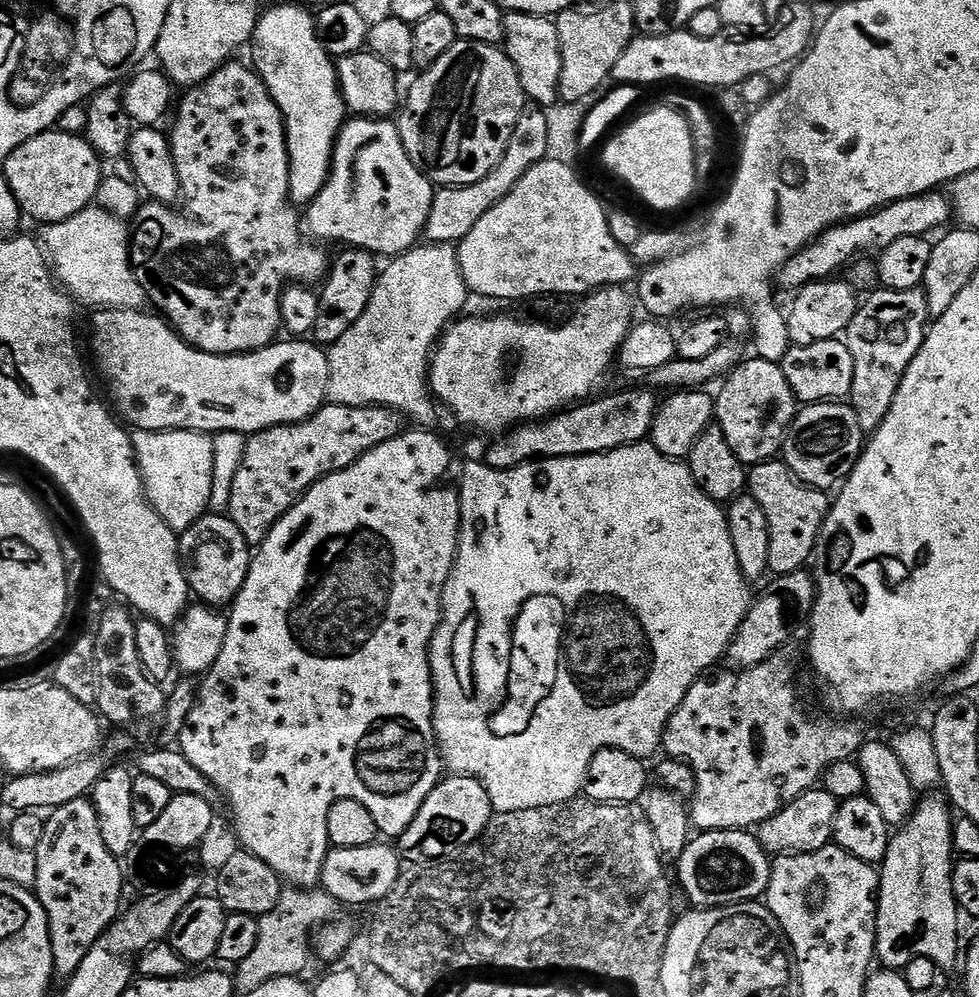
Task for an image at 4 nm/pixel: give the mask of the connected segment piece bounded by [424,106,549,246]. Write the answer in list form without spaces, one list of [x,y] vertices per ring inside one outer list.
[[[525,106],[518,118],[518,126],[514,126],[514,134],[510,134],[510,142],[496,163],[496,168],[473,184],[457,184],[440,186],[435,189],[430,206],[430,218],[426,218],[424,236],[433,244],[459,245],[461,240],[474,230],[474,225],[486,214],[486,210],[494,210],[522,178],[526,178],[526,170],[538,166],[538,162],[547,159],[546,141],[549,139],[547,114],[540,106]]]

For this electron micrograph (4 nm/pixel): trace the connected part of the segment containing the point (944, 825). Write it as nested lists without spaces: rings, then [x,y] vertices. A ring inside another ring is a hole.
[[[921,799],[911,818],[889,839],[888,849],[878,868],[880,894],[876,906],[876,960],[883,967],[903,970],[914,958],[926,958],[929,965],[940,968],[957,967],[962,952],[960,919],[952,889],[952,826],[954,812],[943,799]]]

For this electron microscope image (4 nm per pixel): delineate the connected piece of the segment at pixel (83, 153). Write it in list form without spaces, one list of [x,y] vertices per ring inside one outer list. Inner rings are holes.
[[[49,130],[22,142],[3,161],[2,175],[20,204],[25,217],[33,216],[41,225],[56,224],[59,220],[78,214],[89,207],[100,188],[101,157],[83,135]]]

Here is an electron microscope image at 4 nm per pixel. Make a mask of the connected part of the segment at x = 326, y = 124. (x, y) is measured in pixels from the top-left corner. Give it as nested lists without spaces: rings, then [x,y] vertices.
[[[280,4],[269,12],[267,9],[256,22],[256,29],[250,41],[251,48],[254,71],[260,75],[266,90],[270,90],[278,110],[284,115],[290,162],[289,197],[293,204],[307,206],[328,181],[328,175],[332,172],[332,152],[336,149],[336,139],[339,138],[340,129],[346,123],[346,109],[344,100],[340,97],[340,83],[336,77],[333,57],[329,56],[322,42],[318,42],[315,15],[296,4]]]

